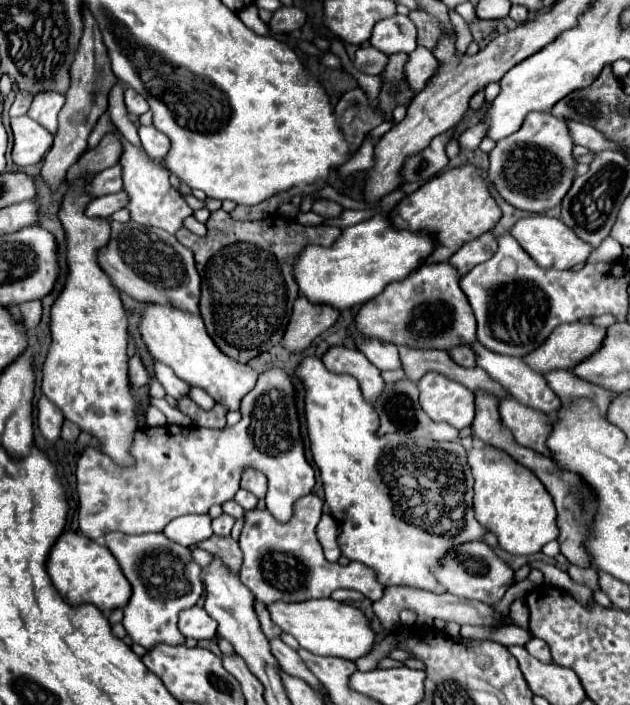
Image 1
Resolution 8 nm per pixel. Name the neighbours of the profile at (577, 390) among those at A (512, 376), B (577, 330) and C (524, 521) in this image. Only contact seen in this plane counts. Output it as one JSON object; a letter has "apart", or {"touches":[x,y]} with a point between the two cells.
{"A":{"touches":[551,388]},"B":{"touches":[557,368]},"C":"apart"}

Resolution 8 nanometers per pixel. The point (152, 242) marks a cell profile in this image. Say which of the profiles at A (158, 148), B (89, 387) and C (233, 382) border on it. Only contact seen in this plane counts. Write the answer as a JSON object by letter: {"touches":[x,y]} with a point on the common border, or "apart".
{"A":"apart","B":{"touches":[99,264]},"C":{"touches":[172,304]}}

